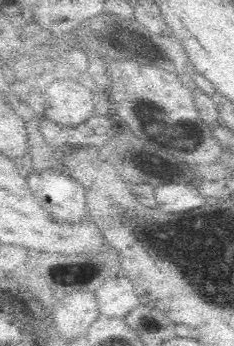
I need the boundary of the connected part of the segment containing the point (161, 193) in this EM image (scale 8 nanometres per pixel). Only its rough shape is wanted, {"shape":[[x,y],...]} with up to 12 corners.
{"shape":[[186,181],[155,187],[167,214],[200,208],[208,198]]}

